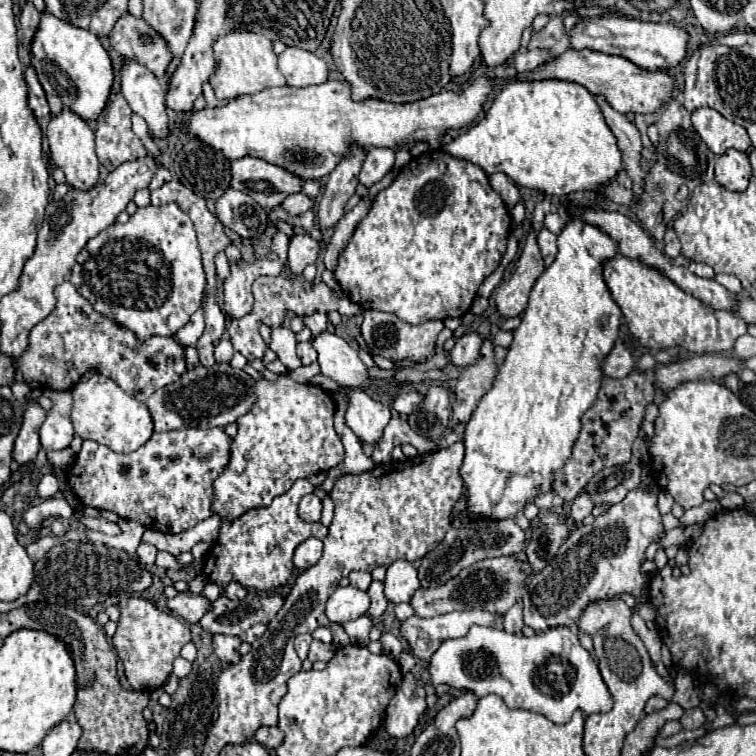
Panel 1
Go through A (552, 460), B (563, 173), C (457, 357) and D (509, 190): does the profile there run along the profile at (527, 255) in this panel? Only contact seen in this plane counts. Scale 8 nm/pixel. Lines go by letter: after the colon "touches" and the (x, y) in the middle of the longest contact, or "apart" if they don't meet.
A: touches (530, 291)
B: apart
C: apart
D: apart

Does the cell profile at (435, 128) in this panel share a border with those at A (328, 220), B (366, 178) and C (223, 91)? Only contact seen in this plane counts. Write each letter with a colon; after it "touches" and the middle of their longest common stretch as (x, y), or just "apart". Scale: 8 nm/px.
A: touches (345, 157)
B: touches (381, 146)
C: touches (257, 92)

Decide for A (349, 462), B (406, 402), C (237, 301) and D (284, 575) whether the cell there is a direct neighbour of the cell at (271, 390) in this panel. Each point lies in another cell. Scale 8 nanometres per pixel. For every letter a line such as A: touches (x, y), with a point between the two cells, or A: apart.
A: touches (337, 433)
B: apart
C: apart
D: touches (267, 504)

